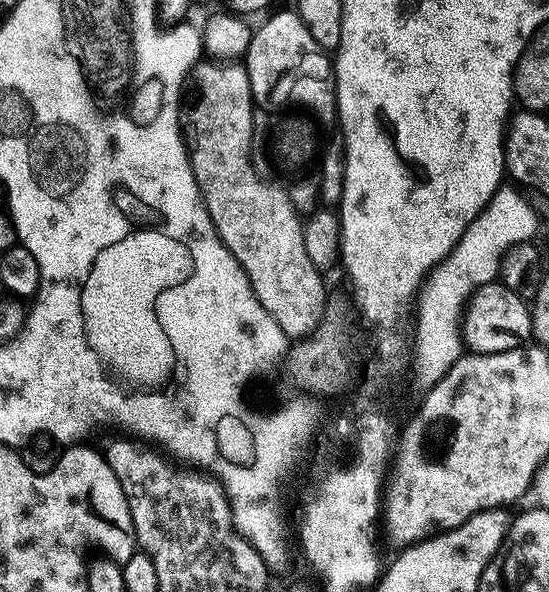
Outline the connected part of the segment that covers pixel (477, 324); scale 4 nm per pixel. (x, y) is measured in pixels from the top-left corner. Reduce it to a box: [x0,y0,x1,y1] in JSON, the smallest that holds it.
[459,281,533,354]

